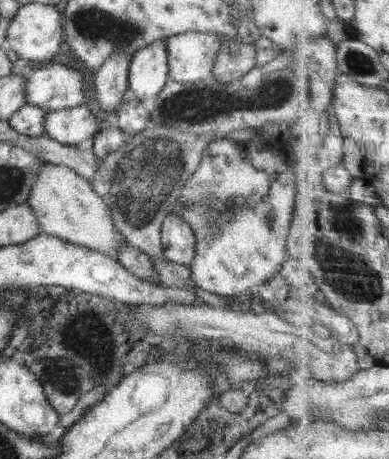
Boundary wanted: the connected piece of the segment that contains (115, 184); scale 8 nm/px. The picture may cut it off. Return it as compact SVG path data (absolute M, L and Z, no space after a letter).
M152 122L148 127L140 133L133 135L124 145L121 145L118 151L106 155L104 159L100 159L98 169L96 169L94 177L91 179L92 189L104 200L108 206L112 216L112 224L116 226L116 230L124 236L128 245L139 249L142 253L154 257L157 263L157 272L160 274L162 286L166 287L184 287L187 285L188 279L191 278L189 268L185 265L172 262L164 257L161 246L161 229L166 214L173 211L180 195L180 190L184 187L188 178L198 170L198 165L202 159L202 153L206 146L214 140L220 138L228 138L232 141L238 141L243 144L246 139L256 135L256 131L252 129L234 130L228 136L218 136L214 132L210 134L196 136L194 133L178 131L174 128L166 126L158 126Z

